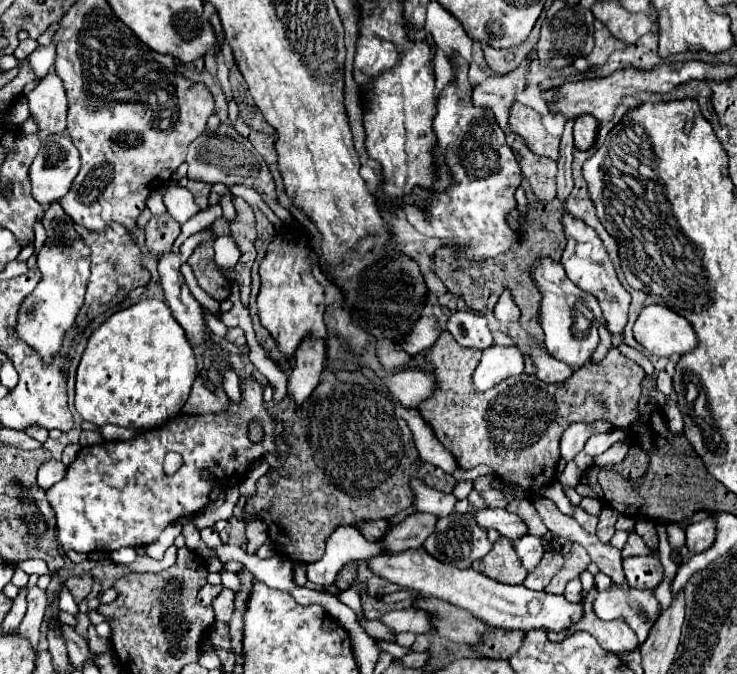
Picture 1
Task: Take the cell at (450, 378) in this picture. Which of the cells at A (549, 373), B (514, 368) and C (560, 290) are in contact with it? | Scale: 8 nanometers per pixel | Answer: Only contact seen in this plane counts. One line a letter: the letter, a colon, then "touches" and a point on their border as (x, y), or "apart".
A: touches (551, 381)
B: touches (492, 386)
C: touches (581, 366)

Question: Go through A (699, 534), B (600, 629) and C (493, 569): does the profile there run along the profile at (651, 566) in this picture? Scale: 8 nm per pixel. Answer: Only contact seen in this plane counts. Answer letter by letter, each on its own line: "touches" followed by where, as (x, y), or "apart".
A: apart
B: apart
C: apart

